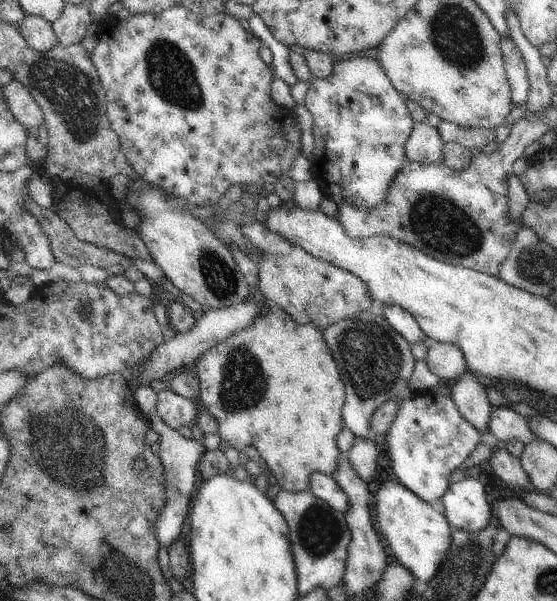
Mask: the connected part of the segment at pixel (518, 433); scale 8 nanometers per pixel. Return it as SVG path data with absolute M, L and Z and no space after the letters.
M493 407L493 414L489 418L489 438L500 444L505 444L509 440L521 440L524 446L541 440L535 436L527 424L527 420L511 410L511 408Z

